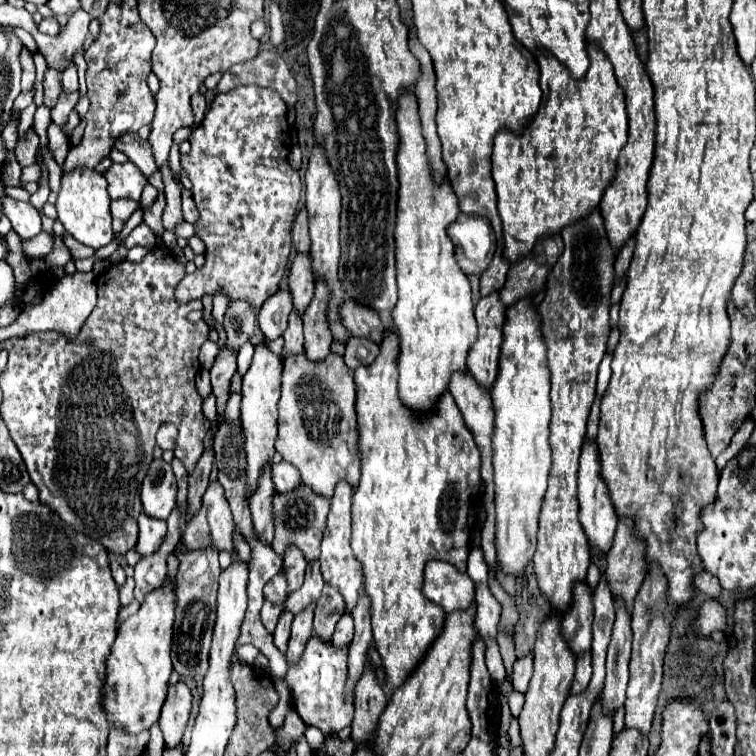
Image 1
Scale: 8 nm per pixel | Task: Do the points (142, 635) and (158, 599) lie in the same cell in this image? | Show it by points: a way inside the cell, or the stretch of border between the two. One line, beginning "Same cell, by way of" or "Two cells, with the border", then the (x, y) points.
Same cell, by way of (155, 616)

